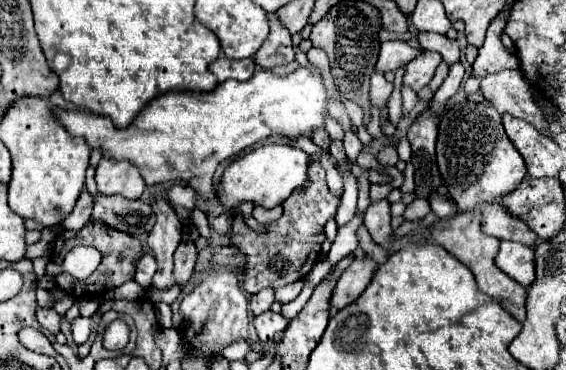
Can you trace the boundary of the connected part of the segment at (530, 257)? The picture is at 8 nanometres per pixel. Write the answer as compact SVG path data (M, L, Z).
M502 241L496 265L514 281L530 287L534 281L534 249L516 241Z

